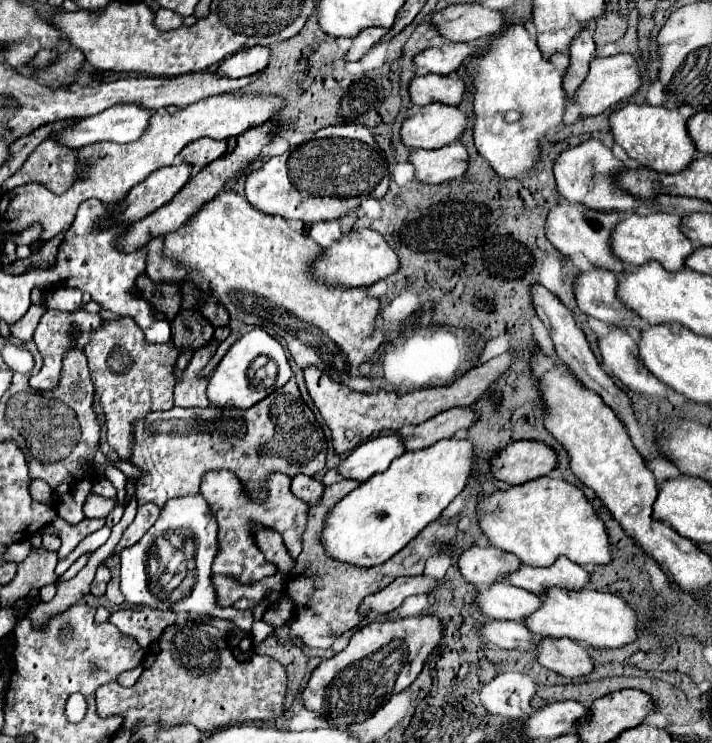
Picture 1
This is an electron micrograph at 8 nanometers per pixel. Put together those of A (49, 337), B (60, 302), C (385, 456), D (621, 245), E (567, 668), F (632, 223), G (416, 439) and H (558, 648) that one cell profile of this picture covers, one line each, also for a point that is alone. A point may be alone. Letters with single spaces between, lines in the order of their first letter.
A
B
C
D F
E H
G

